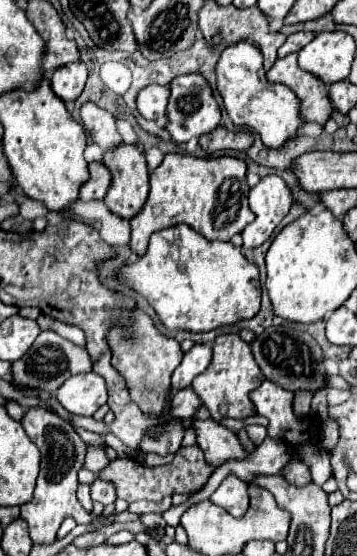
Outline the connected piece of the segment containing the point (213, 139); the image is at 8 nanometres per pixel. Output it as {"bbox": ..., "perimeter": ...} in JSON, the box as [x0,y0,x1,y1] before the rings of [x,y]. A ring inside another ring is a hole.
{"bbox":[199,126,253,154],"perimeter":[[[219,126],[213,132],[205,134],[199,138],[199,146],[213,154],[219,150],[247,150],[253,144],[253,134],[251,132],[229,132],[227,128]]]}

